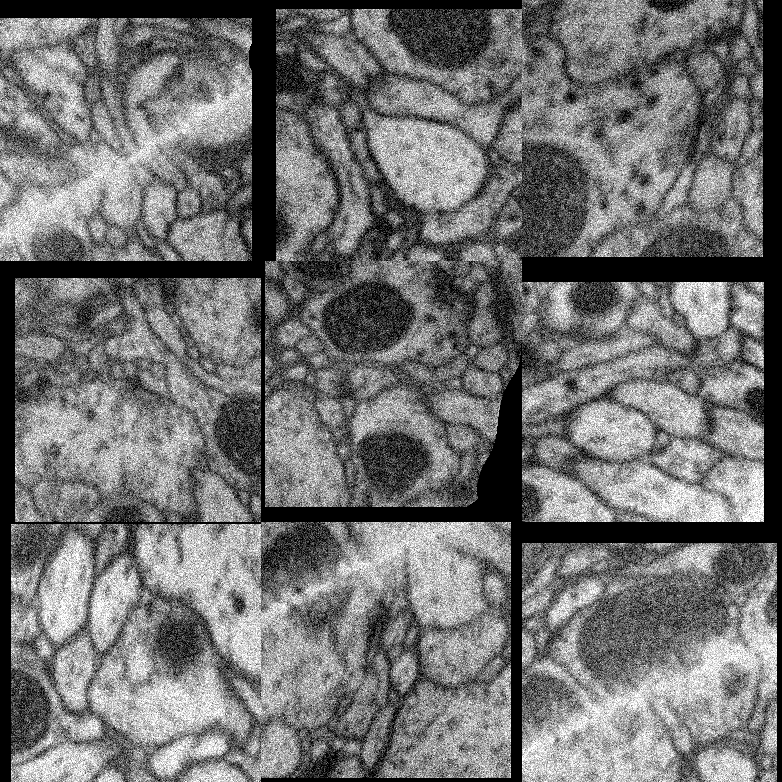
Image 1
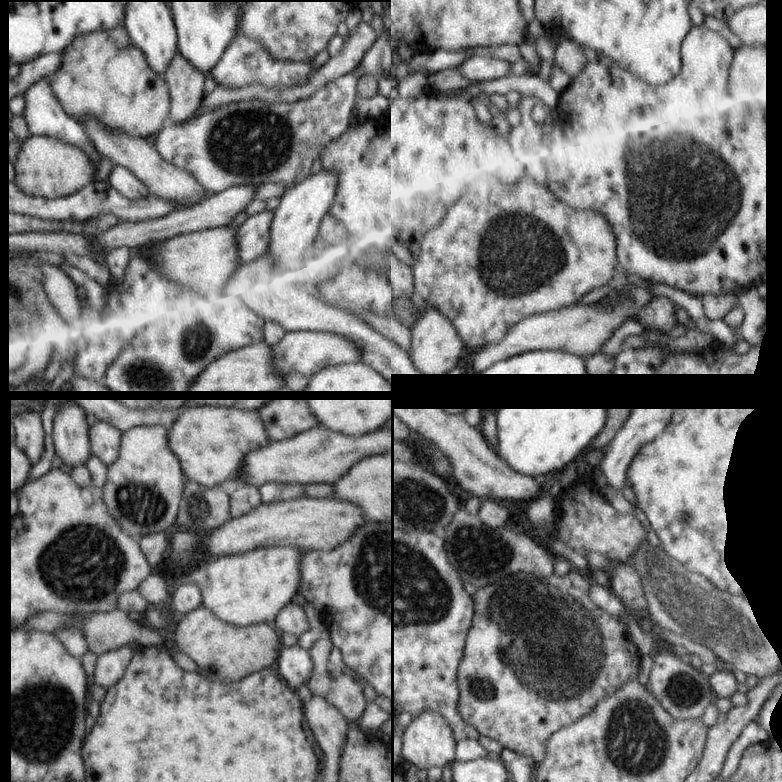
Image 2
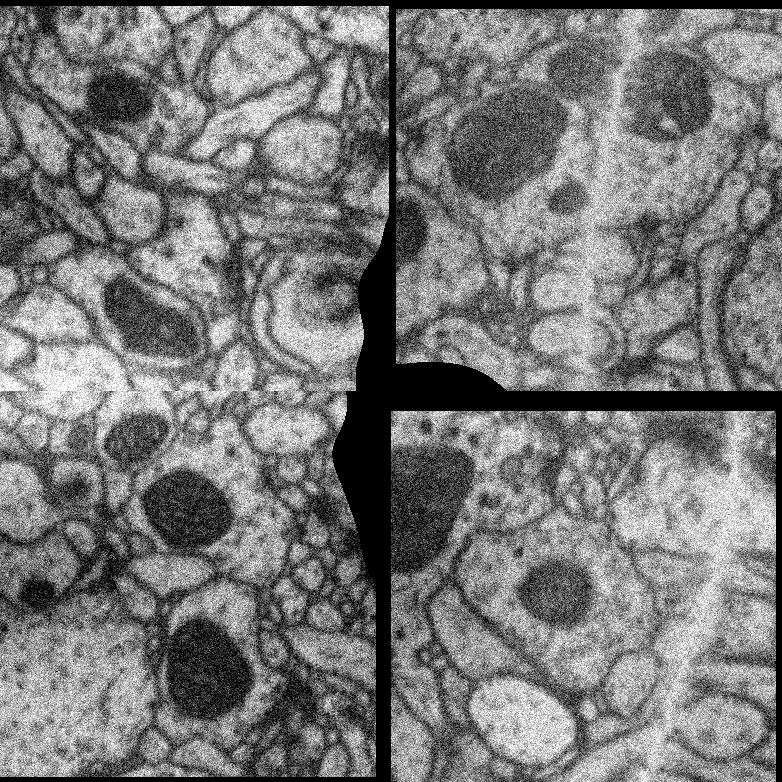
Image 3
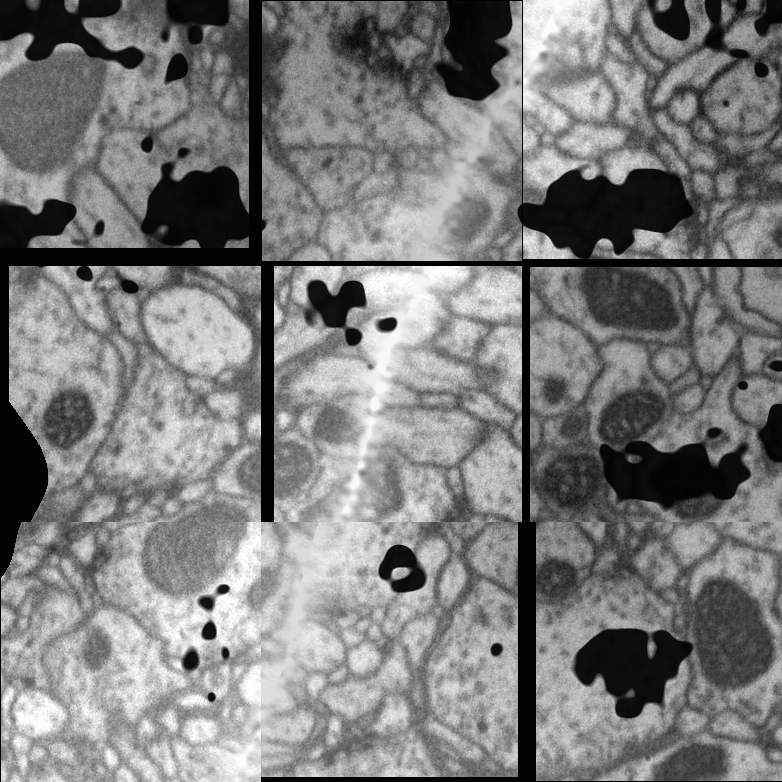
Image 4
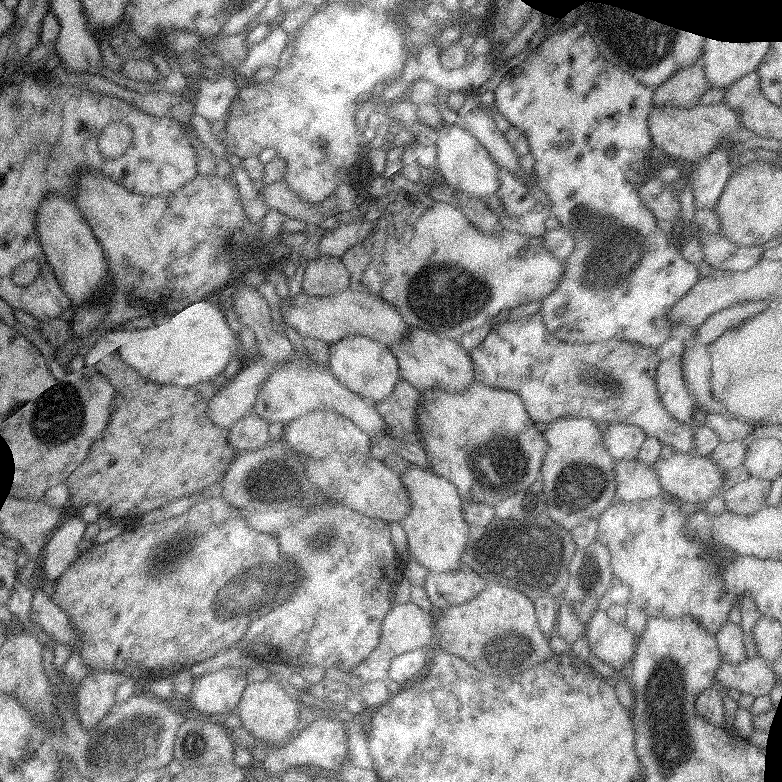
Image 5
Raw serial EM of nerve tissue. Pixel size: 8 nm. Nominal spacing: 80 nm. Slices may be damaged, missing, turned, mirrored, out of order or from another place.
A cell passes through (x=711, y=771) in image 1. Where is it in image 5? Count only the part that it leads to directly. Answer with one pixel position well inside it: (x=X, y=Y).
(x=219, y=693)

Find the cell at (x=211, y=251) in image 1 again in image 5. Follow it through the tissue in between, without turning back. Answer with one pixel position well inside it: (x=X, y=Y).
(x=698, y=479)

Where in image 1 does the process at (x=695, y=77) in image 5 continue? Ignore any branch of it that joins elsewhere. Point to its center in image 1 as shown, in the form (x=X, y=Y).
(x=72, y=670)

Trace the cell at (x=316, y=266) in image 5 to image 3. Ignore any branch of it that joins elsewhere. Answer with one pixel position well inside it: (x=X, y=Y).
(x=630, y=681)

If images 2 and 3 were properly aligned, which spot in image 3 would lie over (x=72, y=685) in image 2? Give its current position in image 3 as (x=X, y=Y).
(x=175, y=633)

